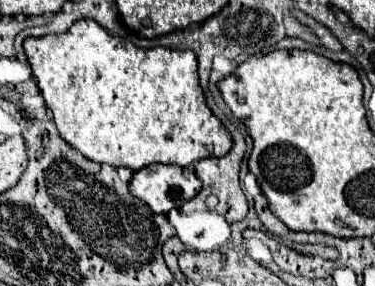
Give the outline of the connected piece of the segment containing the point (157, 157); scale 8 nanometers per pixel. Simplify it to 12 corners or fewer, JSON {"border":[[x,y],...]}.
{"border":[[89,19],[23,43],[89,161],[187,167],[231,149],[193,51]]}

